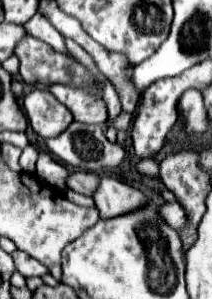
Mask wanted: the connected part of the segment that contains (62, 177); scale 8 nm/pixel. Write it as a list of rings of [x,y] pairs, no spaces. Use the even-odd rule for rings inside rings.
[[[40,152],[40,158],[36,162],[36,176],[56,188],[56,190],[66,190],[66,176],[68,176],[68,168],[62,166],[60,162],[56,162],[48,152]]]

